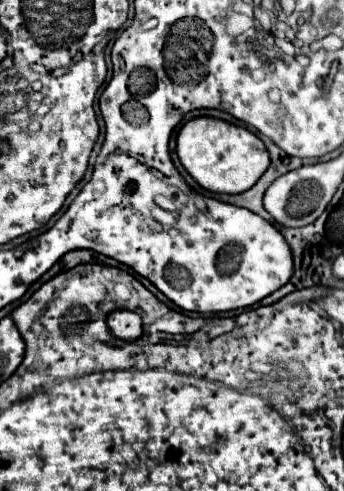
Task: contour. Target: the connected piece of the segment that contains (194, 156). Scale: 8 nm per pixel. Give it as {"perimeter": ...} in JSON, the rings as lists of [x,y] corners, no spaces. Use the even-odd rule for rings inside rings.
{"perimeter":[[[209,116],[193,118],[179,130],[177,154],[195,182],[215,194],[241,194],[255,186],[269,168],[269,152],[253,132]]]}

